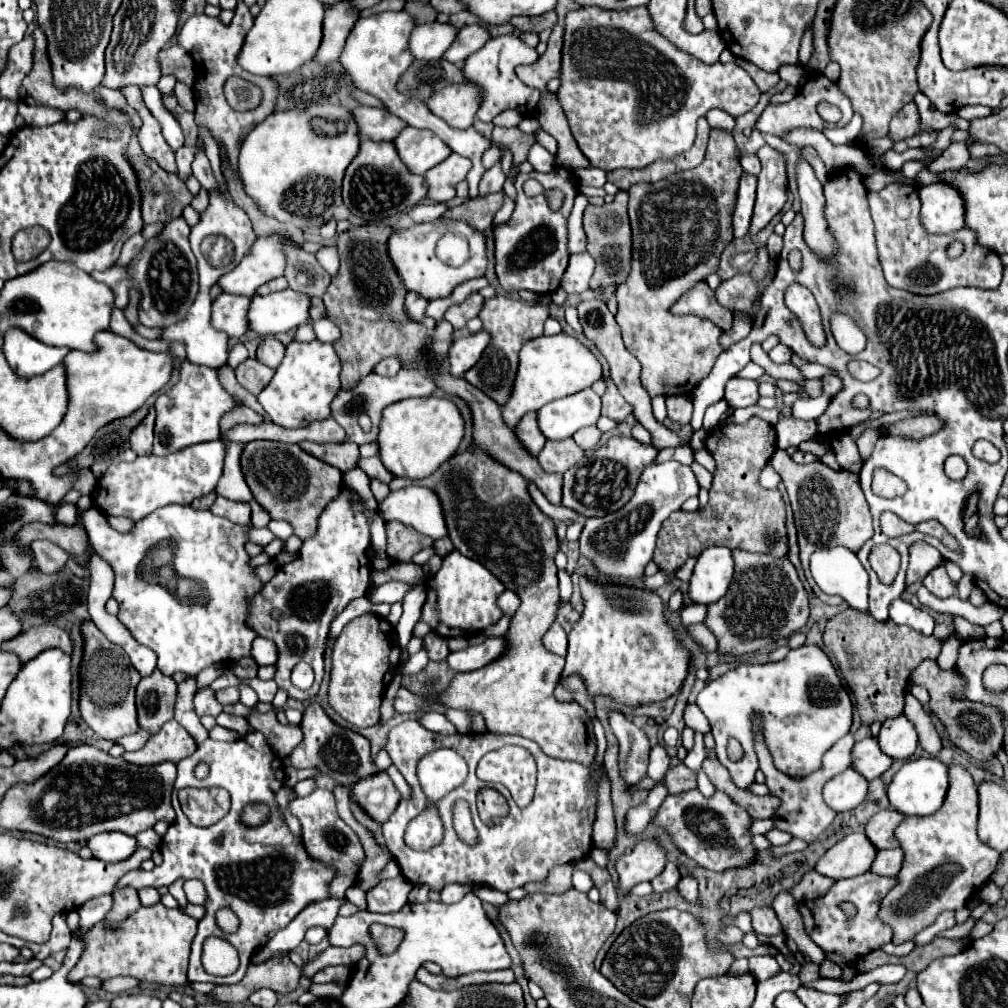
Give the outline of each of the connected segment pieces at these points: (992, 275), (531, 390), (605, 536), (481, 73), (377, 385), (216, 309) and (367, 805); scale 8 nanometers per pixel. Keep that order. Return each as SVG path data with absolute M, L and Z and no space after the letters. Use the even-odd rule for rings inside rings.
M890 184L880 192L870 192L868 196L872 220L876 224L876 244L880 264L886 276L886 282L894 288L908 290L912 294L940 294L956 286L974 286L974 288L996 288L1002 280L1002 262L996 252L986 250L976 244L972 230L958 230L946 236L928 234L920 220L920 200L918 188L910 184ZM962 242L964 252L954 260L948 258L948 244Z
M554 334L554 336L540 336L532 342L526 342L520 350L520 364L516 372L516 380L512 386L512 396L508 398L508 404L502 406L504 422L514 428L520 418L528 412L538 412L544 404L564 398L568 394L576 394L592 382L596 382L602 376L602 366L596 360L596 356L580 344L574 336L568 334Z
M674 460L665 463L665 470L664 463L648 466L639 478L632 500L624 508L604 516L604 518L586 518L584 530L580 534L580 554L594 564L596 576L600 580L612 580L612 584L634 584L634 580L640 580L644 576L644 568L648 564L648 554L652 560L662 522L672 512L680 510L684 500L688 500L690 496L696 496L699 490L700 486L689 466L679 464Z
M498 36L498 38L490 38L480 50L476 50L470 58L464 60L462 66L462 74L464 80L472 82L474 86L480 88L480 108L478 108L478 118L482 122L492 122L492 118L506 110L506 108L516 108L518 112L526 116L532 116L536 112L538 100L540 100L540 90L526 86L518 76L516 76L516 66L524 66L524 64L532 64L538 60L538 54L534 48L528 48L518 36Z
M402 368L396 376L386 378L386 376L378 376L378 374L368 374L364 378L360 378L360 382L352 388L352 390L344 390L340 388L336 394L336 400L332 402L332 418L346 430L348 440L356 442L356 444L366 444L366 442L374 442L376 434L378 434L378 424L380 424L380 416L382 416L382 408L388 404L394 404L398 400L404 398L416 398L416 396L430 396L436 390L436 384L432 382L432 378L428 376L428 372L424 372L424 368ZM366 412L372 420L372 430L364 432L362 426L358 424L358 416Z
M220 294L212 302L212 326L220 332L226 332L230 338L240 338L248 330L246 308L250 298Z
M386 772L360 780L352 788L354 804L358 804L378 824L384 824L384 820L388 820L388 816L396 810L400 798L402 796Z

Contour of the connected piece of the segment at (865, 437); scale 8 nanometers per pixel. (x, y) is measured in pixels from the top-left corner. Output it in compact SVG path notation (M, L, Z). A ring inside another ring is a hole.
M868 430L868 432L864 432L864 434L856 440L856 446L858 446L858 450L860 450L862 460L868 460L868 456L872 454L874 444L876 444L878 438L880 438L880 430Z

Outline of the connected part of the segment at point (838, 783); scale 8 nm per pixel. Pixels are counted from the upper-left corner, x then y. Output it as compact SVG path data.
M848 768L848 772L842 772L826 782L824 786L824 802L834 812L848 812L854 810L866 796L868 782L864 776L860 776L856 770Z

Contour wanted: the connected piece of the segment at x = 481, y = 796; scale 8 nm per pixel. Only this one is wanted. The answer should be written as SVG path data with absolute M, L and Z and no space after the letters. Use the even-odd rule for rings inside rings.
M482 788L478 792L478 796L476 796L476 802L478 802L480 818L488 826L494 826L494 818L508 810L508 804L506 804L504 796L498 790L494 790L494 788Z

